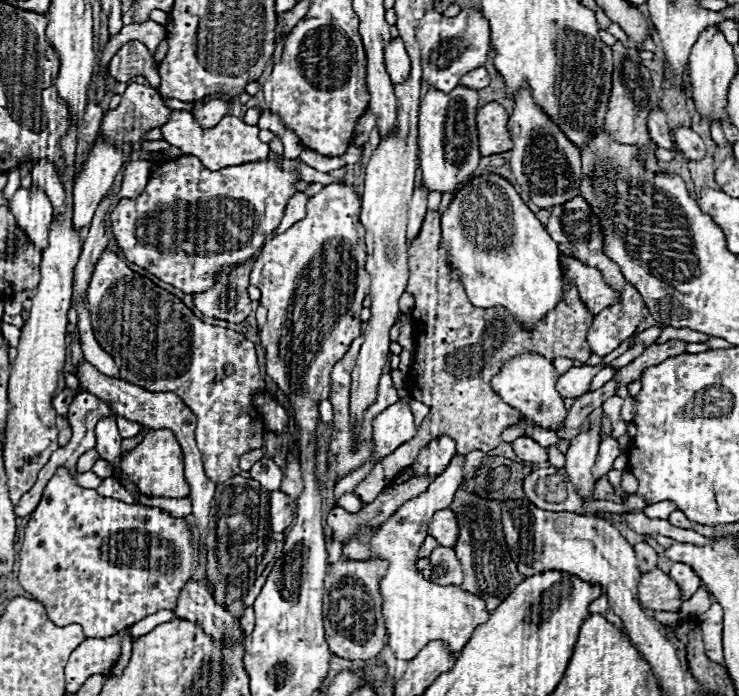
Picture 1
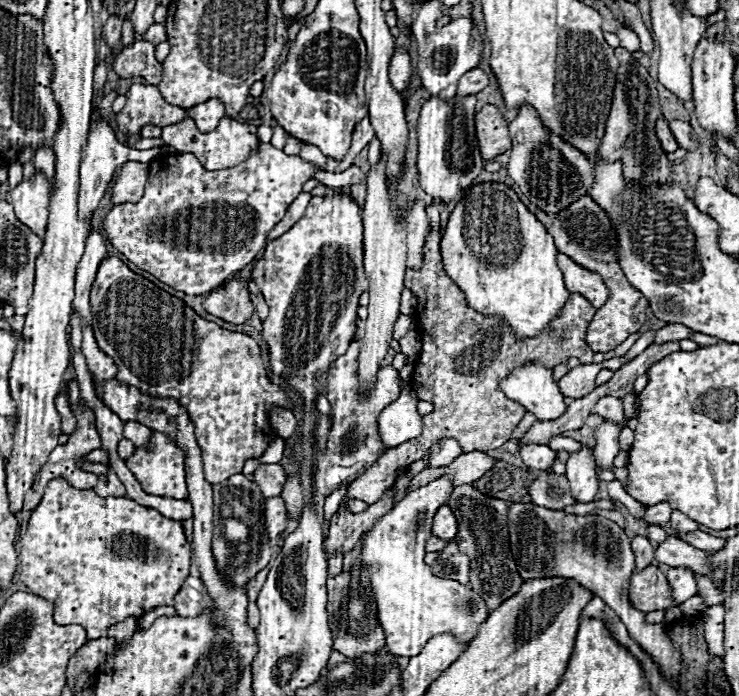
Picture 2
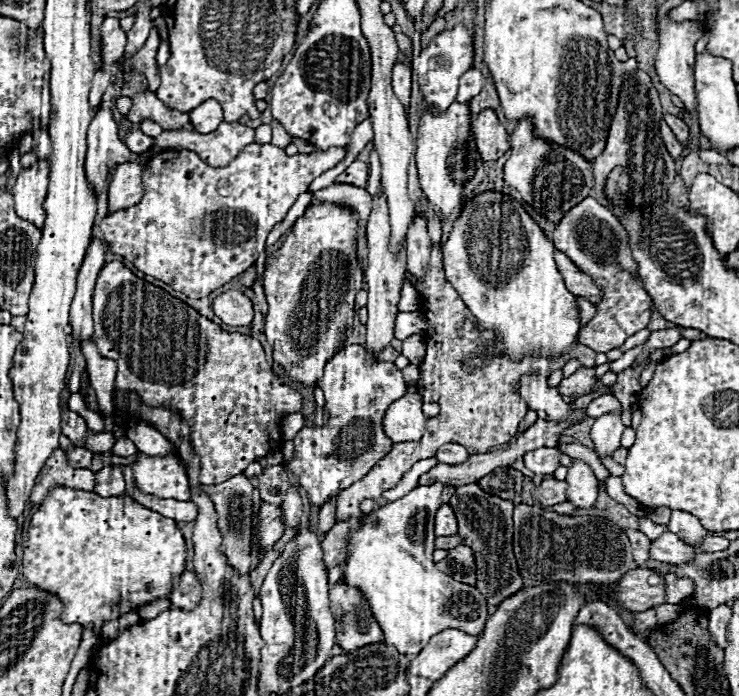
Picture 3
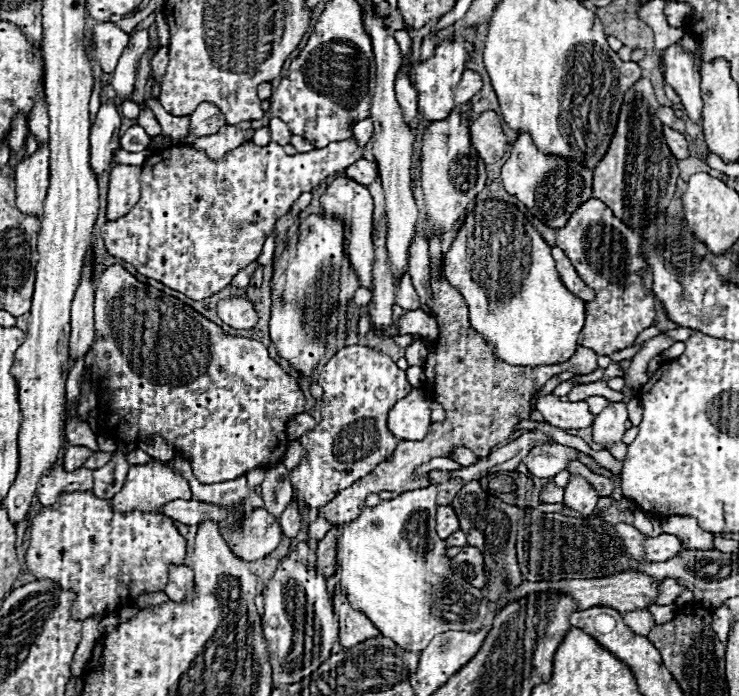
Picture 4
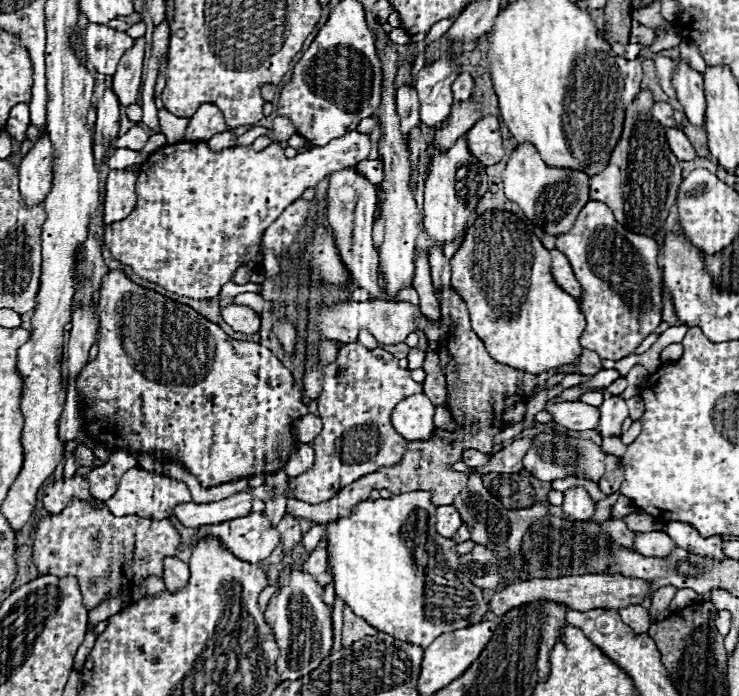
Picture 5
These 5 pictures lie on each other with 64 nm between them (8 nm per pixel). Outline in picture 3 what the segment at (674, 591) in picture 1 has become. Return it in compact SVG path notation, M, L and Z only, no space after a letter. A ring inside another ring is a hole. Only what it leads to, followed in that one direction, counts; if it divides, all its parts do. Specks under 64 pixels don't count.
M636 568L614 586L612 598L630 612L644 612L666 604L666 582L664 576L650 568Z

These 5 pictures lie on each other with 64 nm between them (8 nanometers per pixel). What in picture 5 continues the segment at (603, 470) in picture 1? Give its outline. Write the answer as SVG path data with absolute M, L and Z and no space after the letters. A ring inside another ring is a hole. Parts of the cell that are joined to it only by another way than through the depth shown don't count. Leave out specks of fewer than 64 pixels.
M612 396L602 402L600 406L600 420L596 426L596 432L606 436L620 436L622 434L622 422L628 418L628 406L620 396Z

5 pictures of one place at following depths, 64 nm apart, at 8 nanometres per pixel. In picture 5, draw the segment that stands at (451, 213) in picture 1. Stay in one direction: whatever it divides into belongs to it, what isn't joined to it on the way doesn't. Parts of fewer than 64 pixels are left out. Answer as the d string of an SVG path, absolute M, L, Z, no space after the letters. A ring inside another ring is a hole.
M488 210L472 222L458 252L450 260L450 282L468 304L472 328L494 360L516 370L540 374L550 368L574 364L576 356L580 356L582 346L578 344L578 338L586 326L580 304L556 284L550 272L550 250L542 246L542 242L514 212Z

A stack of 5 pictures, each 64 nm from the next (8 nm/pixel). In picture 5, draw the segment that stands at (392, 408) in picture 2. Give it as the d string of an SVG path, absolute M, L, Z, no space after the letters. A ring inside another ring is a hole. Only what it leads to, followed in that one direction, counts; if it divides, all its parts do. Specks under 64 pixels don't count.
M424 392L412 394L396 404L392 410L392 426L406 440L428 440L434 432L434 404Z

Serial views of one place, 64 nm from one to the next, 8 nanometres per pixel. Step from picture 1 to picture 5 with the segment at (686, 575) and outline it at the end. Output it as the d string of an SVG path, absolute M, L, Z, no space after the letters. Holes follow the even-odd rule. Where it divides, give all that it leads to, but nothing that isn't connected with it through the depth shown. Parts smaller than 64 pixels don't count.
M662 586L662 588L658 588L658 590L652 594L650 616L652 616L654 612L664 612L664 610L670 606L676 590L678 590L678 588L674 588L674 586Z

